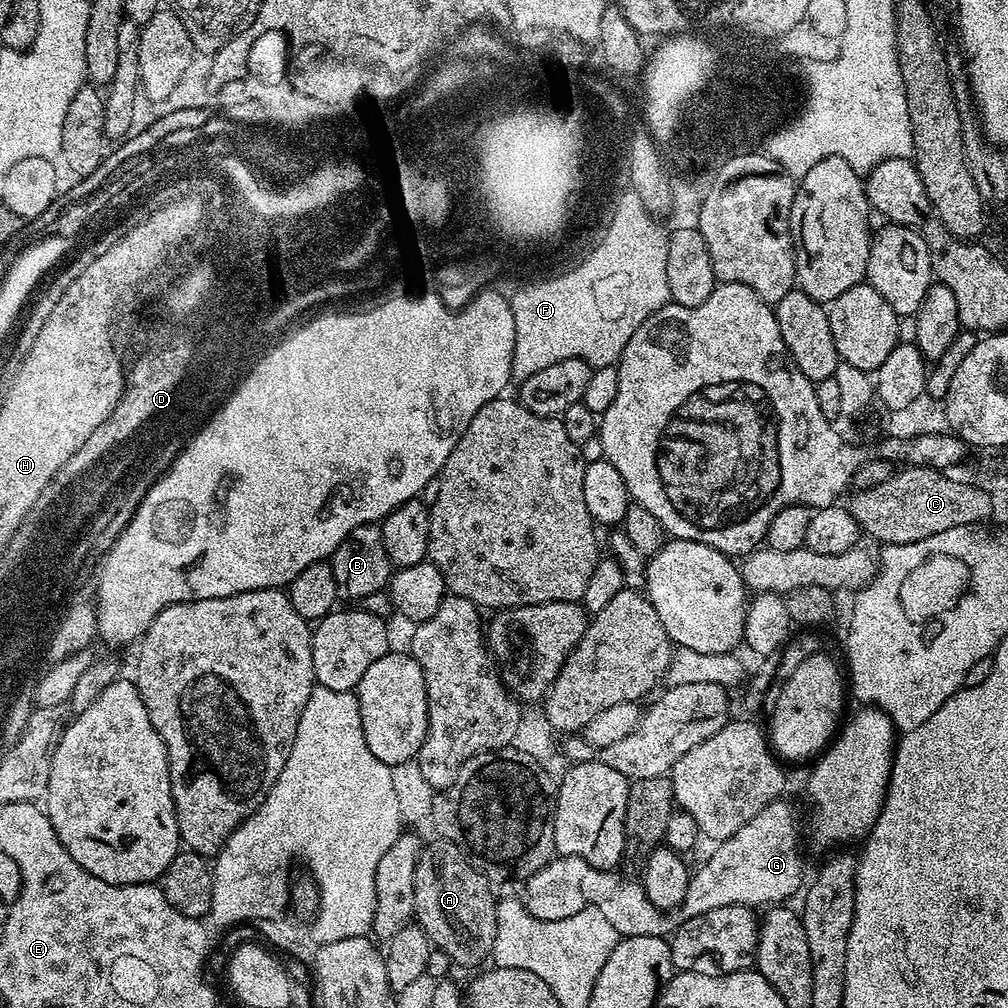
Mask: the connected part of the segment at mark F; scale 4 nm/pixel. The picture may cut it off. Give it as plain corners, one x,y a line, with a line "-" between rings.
628,192
616,204
616,209
612,212
612,221
603,229
604,236
599,237
600,245
597,249
587,253
588,257
581,262
577,268
569,267
561,277
556,277
554,282
539,284
539,287
528,288
527,291
520,293
516,298
516,305
512,307
514,314
514,358
512,359
512,380
519,382
530,378
530,374
538,374
538,370
546,370
546,366
554,366
554,362
562,362
562,358
578,358
584,356
587,344
592,344
592,356
590,355
590,363
593,369
611,368
617,363
622,354
622,350
626,350
626,342
630,342
630,338
634,338
634,330
638,330
638,326
642,326
642,322
646,322
646,318
650,318
650,314
654,314
658,310
662,310
662,306
670,303
670,286
666,286
666,246
668,245
669,229
663,228
664,224
656,219
646,210
642,204
642,195

